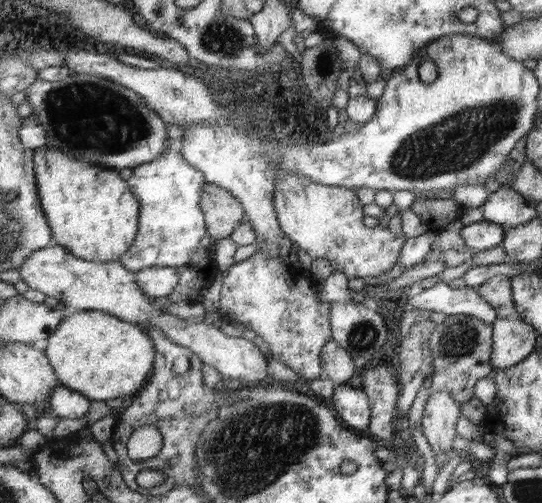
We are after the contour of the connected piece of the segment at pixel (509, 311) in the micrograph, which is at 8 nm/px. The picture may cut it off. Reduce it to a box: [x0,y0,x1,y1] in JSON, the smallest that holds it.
[476,275,520,319]

